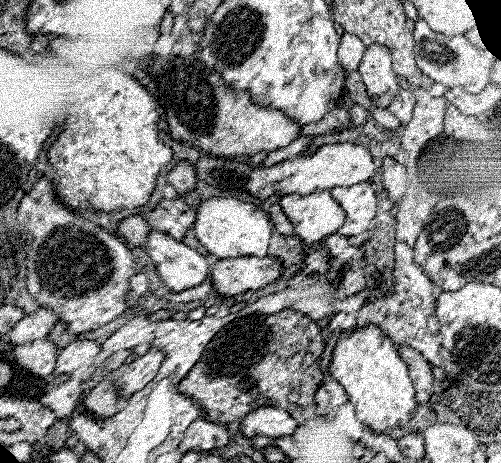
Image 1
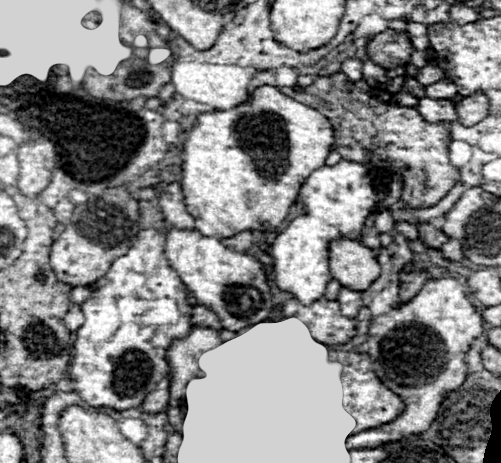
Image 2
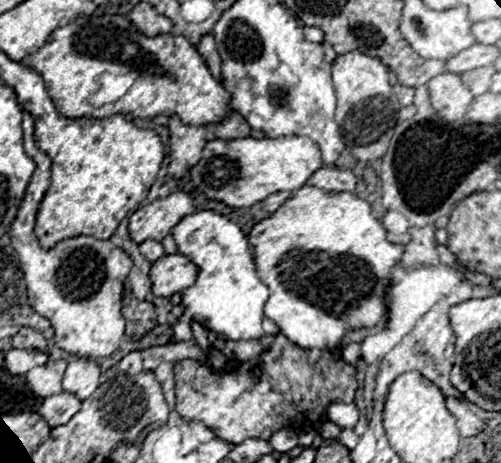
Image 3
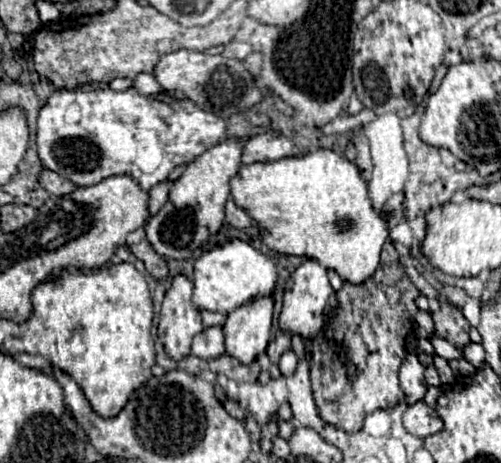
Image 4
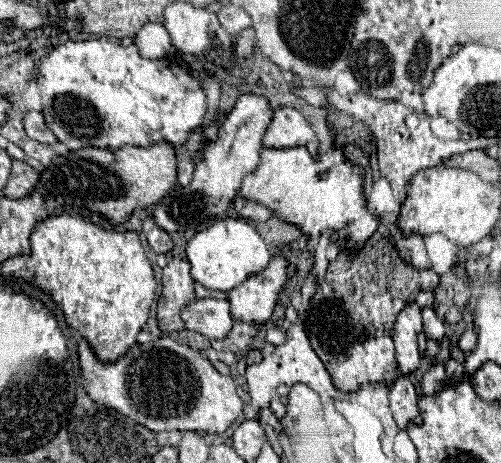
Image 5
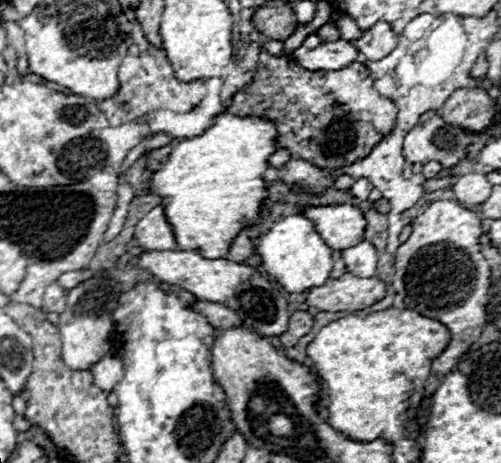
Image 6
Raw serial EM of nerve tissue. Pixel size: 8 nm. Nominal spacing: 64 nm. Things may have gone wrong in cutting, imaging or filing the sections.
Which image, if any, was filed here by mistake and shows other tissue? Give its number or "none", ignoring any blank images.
none

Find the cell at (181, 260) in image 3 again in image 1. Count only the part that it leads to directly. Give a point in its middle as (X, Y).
(231, 278)

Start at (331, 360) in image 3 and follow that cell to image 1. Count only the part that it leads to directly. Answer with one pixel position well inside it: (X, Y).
(247, 364)

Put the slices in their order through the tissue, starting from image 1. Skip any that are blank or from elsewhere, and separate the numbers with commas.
1, 5, 6, 4, 2, 3

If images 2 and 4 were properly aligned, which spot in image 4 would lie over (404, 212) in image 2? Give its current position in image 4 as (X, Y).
(305, 388)

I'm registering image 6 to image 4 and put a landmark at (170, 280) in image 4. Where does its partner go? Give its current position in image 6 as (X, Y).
(311, 308)

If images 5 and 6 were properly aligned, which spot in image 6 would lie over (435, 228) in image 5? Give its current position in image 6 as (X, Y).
(221, 52)

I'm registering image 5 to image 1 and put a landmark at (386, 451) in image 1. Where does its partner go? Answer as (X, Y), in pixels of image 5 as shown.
(497, 241)

